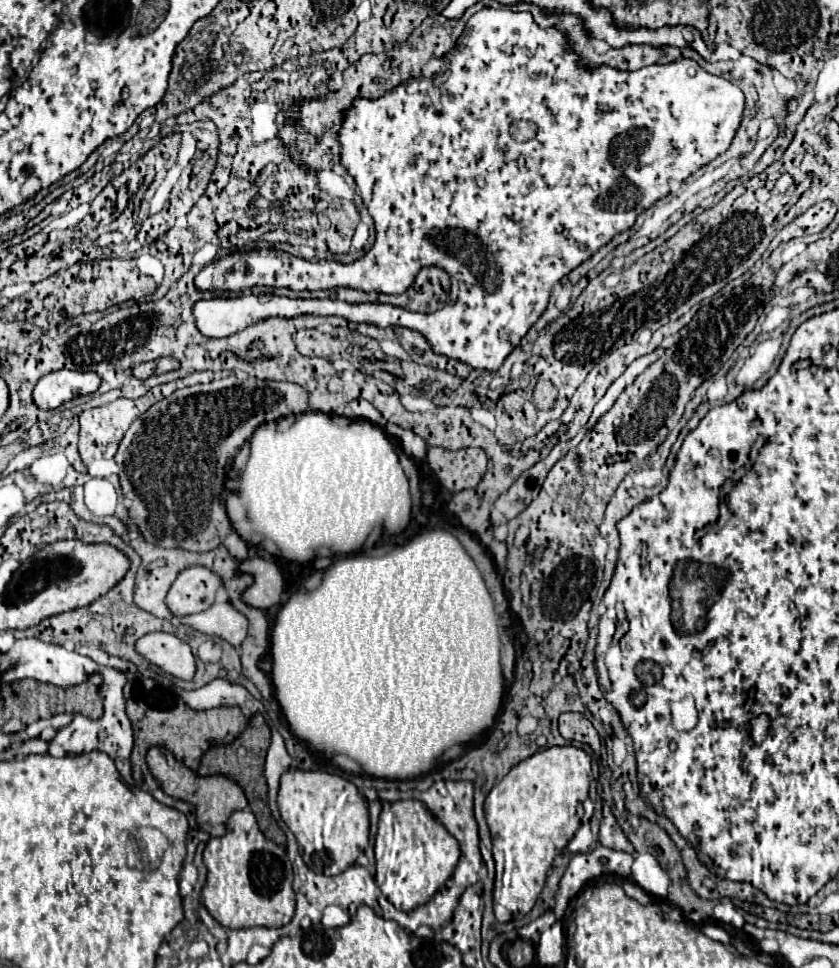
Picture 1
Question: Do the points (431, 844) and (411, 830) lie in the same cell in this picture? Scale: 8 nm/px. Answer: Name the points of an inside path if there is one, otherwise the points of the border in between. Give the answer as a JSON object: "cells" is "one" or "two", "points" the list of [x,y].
{"cells":"one","points":[[422,832]]}

